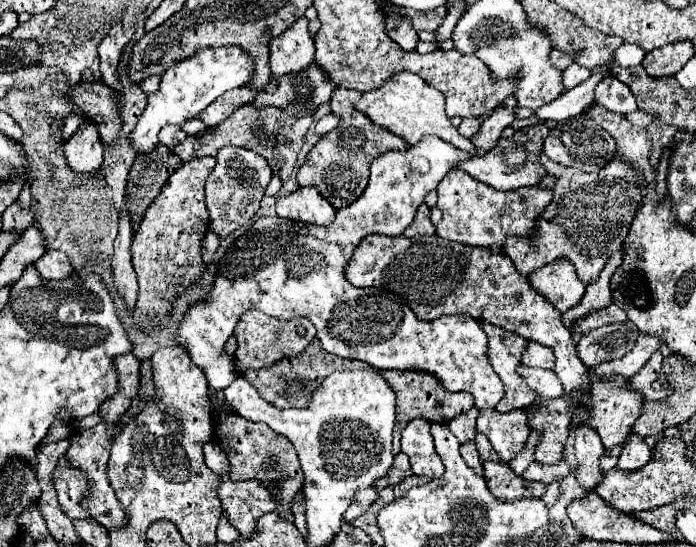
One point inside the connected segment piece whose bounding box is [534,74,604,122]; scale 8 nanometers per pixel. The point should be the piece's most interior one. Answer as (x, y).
(573, 102)

